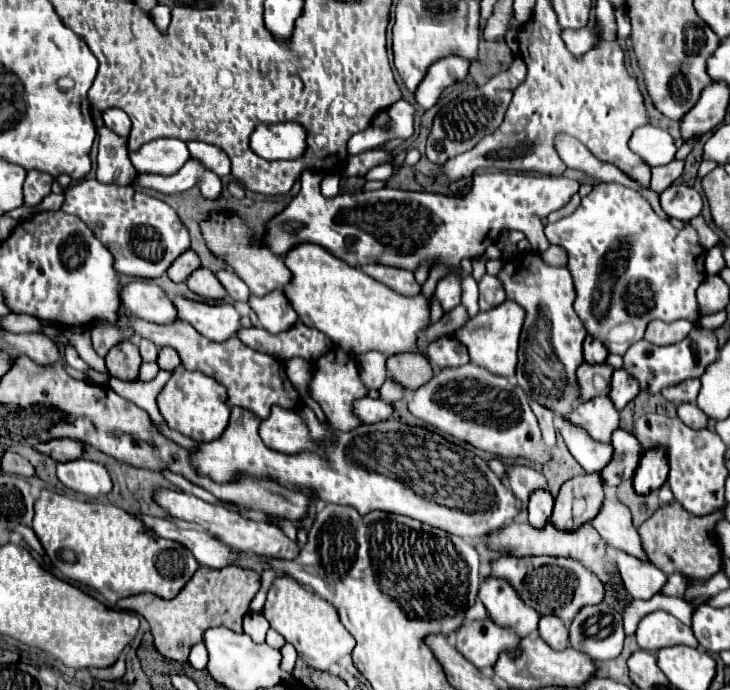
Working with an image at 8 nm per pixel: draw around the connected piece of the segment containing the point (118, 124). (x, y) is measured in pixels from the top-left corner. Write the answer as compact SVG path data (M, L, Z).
M109 108L103 112L103 120L105 120L105 126L113 132L117 132L119 136L127 138L129 136L129 130L131 130L131 120L125 116L123 110L119 108Z

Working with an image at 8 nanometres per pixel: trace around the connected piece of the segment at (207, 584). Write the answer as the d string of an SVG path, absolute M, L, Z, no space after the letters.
M199 566L195 576L185 584L183 592L171 600L163 600L155 594L135 594L117 602L121 610L141 614L155 636L155 648L169 660L187 662L189 650L193 644L203 640L203 632L213 626L225 626L235 632L243 632L241 620L249 610L249 602L257 594L261 586L261 576L257 572L239 570L233 566L213 570L207 566Z

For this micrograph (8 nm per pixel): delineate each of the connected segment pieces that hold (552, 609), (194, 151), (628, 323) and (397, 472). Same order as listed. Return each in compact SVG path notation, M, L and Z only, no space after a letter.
M499 556L491 560L489 578L507 580L515 588L515 592L521 596L521 600L533 610L537 610L539 616L557 616L563 620L565 626L573 622L575 614L583 606L599 604L603 600L603 584L581 562L573 558L549 558L549 564L547 564L545 560L547 556L521 556L521 558Z
M191 140L191 142L187 142L187 148L189 148L193 158L203 162L217 176L229 176L231 174L231 162L229 162L227 154L219 146L199 142L199 140Z
M615 182L595 184L591 194L581 198L579 208L559 222L547 224L545 234L551 244L559 244L567 250L567 270L573 276L577 292L575 312L579 314L587 332L601 338L609 352L627 352L633 342L643 338L647 324L655 318L665 322L685 318L693 324L699 320L695 290L705 278L705 248L699 242L699 234L689 222L677 230L667 218L657 216L651 204L639 192Z
M233 408L229 426L223 432L223 436L213 442L201 444L199 450L193 450L193 466L199 470L199 474L209 476L211 480L221 484L233 480L239 472L247 472L251 476L277 480L281 486L291 490L295 486L307 486L313 488L317 498L323 502L351 504L361 514L369 514L373 510L403 514L469 540L485 538L487 534L505 528L521 514L519 498L491 472L489 464L481 456L477 456L473 450L467 450L463 446L445 440L441 434L431 432L427 428L407 426L399 420L385 420L377 424L363 424L351 432L333 430L337 442L321 444L327 452L327 458L321 458L315 456L313 452L301 452L297 456L289 456L269 450L257 432L259 422L261 422L259 416L251 414L251 410Z

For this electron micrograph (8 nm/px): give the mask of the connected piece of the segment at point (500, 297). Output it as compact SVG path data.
M485 274L483 280L479 282L479 306L481 306L481 312L499 306L503 300L505 300L505 292L503 292L503 286L499 284L497 276Z

